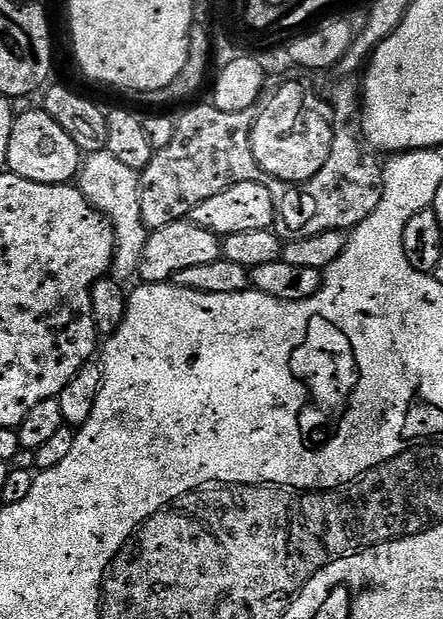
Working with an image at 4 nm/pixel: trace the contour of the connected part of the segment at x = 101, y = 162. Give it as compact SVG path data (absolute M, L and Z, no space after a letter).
M107 150L91 152L84 157L79 173L79 187L89 205L108 218L116 235L116 254L113 257L111 269L112 279L122 282L134 279L149 233L142 220L142 207L139 206L140 175L135 170L131 170L131 166L119 162L119 158L115 158Z

